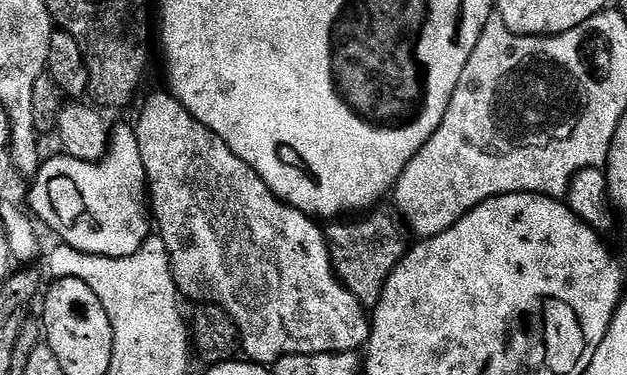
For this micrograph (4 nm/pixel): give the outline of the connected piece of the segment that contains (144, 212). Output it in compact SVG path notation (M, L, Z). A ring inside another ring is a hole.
M113 126L110 143L101 161L81 161L75 157L58 155L51 161L43 160L38 172L29 182L29 210L41 224L46 224L69 248L92 256L124 257L130 256L145 243L152 233L152 217L148 212L148 186L144 159L140 159L140 143L135 126ZM70 185L78 192L86 209L70 209Z

